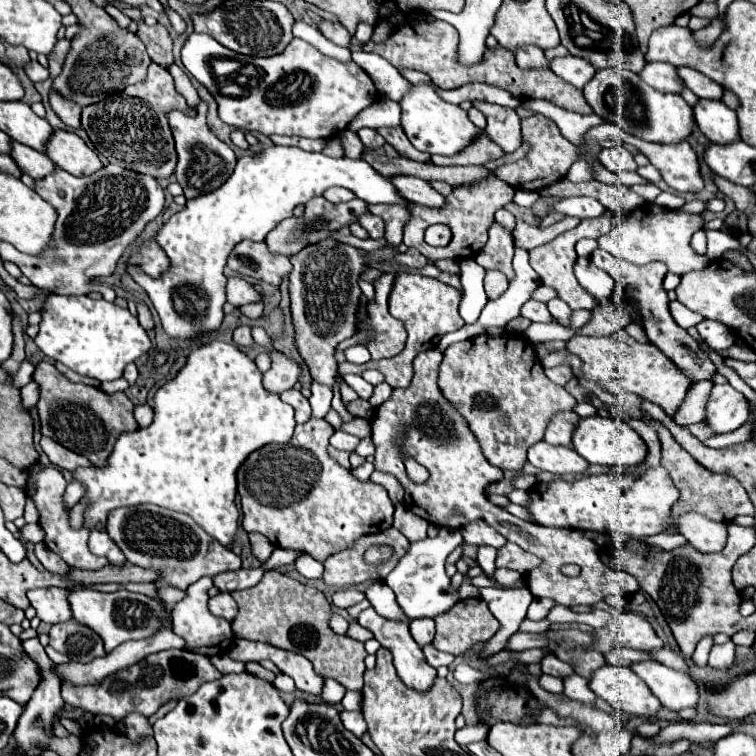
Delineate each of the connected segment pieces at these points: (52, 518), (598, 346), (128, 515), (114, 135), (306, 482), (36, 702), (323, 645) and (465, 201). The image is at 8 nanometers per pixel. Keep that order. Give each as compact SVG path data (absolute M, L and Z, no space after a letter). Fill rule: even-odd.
M47 467L41 473L31 473L27 485L35 485L35 495L33 501L37 505L39 511L39 525L45 531L45 545L57 553L69 567L79 567L79 569L101 569L105 567L109 561L105 561L105 557L97 557L89 551L87 541L89 541L89 529L83 525L81 529L73 529L71 527L71 517L69 517L69 509L65 505L63 493L65 493L65 477L61 475L59 469L55 467Z
M625 329L609 337L571 337L567 351L583 361L587 381L601 379L601 385L611 393L637 393L661 405L669 415L675 413L691 387L691 381L655 345L635 341Z
M151 503L113 509L107 519L107 529L109 537L113 537L115 545L125 553L125 559L129 563L147 569L159 569L161 579L179 589L187 589L203 575L215 577L217 573L235 571L241 567L239 555L221 547L203 531L203 527L193 521L193 517L155 507Z
M151 63L143 81L125 87L121 93L113 93L105 101L83 107L81 127L87 131L95 149L109 163L133 169L135 173L149 173L157 179L167 179L173 175L177 165L173 135L165 121L165 113L169 109L181 109L189 115L197 115L175 91L169 71L161 69L157 63Z
M309 419L305 425L297 425L287 445L263 445L253 451L237 471L237 491L241 495L243 529L247 533L257 531L265 535L275 547L299 549L311 557L323 561L325 557L347 549L361 535L379 533L393 524L393 503L387 491L373 481L359 481L349 469L343 469L327 453L329 437L335 429L325 419Z
M27 639L23 641L23 651L37 663L39 667L39 673L41 673L41 681L31 697L31 701L27 703L27 709L21 713L21 721L17 723L17 729L15 729L15 739L17 739L17 747L23 747L25 749L25 755L41 755L53 733L51 733L51 727L53 727L53 721L55 721L55 715L63 709L63 701L61 701L61 681L55 673L55 663L47 657L43 645L39 643L39 639Z
M269 569L255 587L249 587L245 591L233 591L231 597L239 605L239 613L231 623L237 637L269 643L277 649L299 653L311 661L321 677L335 679L345 689L359 691L363 687L363 659L367 657L367 651L363 643L331 631L327 623L333 613L331 603L319 589L301 585L291 577Z
M487 175L485 179L481 181L475 181L475 183L467 183L467 185L457 185L453 187L453 193L445 197L445 205L439 207L439 209L431 209L431 207L423 207L423 205L409 205L409 221L405 223L403 227L403 243L407 247L415 247L421 255L425 255L427 259L431 261L437 261L437 259L473 259L477 257L477 253L485 247L485 241L487 241L487 229L489 229L489 219L493 219L495 211L499 207L503 207L505 203L509 203L515 195L515 189L507 183L503 183L501 179L493 177L493 175ZM433 223L443 223L451 229L453 237L451 237L451 243L443 249L435 249L431 245L427 245L423 241L423 233L429 225Z

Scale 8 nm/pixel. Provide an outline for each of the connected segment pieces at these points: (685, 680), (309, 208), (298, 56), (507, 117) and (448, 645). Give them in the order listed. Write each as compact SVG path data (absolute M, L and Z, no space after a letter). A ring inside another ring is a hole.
M639 661L631 669L649 685L653 695L669 711L681 711L685 707L697 707L699 689L691 675L679 673L657 661Z
M313 197L305 203L305 215L303 217L289 217L289 219L281 221L281 225L277 225L265 237L265 243L267 243L271 253L281 253L281 255L291 257L293 253L301 251L301 247L305 247L309 243L317 243L317 241L329 237L329 231L337 231L337 229L357 221L357 217L365 211L367 211L365 201L353 199L353 201L347 201L347 203L341 203L341 205L333 205L333 203L325 201L323 197Z
M191 33L181 49L183 67L203 85L217 101L217 115L223 123L233 125L243 131L263 133L263 135L299 135L309 139L329 139L337 131L347 129L349 121L365 107L369 107L377 99L377 91L371 79L361 79L361 67L355 63L341 63L319 53L311 43L303 39L293 39L283 53L273 57L247 57L225 49L211 35Z
M473 101L473 107L485 115L489 139L493 139L505 153L513 153L521 147L519 115L513 109L485 101Z
M479 597L459 601L449 613L437 617L435 623L437 635L433 645L455 657L479 641L489 641L499 629L499 621Z

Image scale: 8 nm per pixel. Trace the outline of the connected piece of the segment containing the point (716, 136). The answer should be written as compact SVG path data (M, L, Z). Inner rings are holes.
M699 99L697 105L693 107L693 115L695 115L695 123L699 125L701 133L709 141L727 145L739 139L737 115L723 101Z

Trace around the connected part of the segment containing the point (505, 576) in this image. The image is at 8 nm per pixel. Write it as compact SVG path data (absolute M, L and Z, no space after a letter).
M495 569L495 581L499 583L499 585L511 585L511 583L515 583L521 575L519 573L513 573L511 569Z

